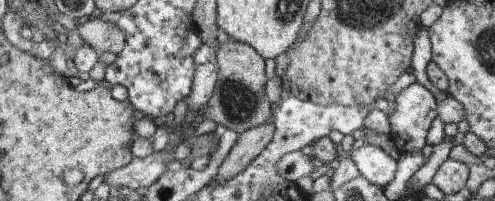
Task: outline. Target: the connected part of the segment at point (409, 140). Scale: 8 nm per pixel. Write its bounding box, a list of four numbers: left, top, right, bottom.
[388,83,438,154]

